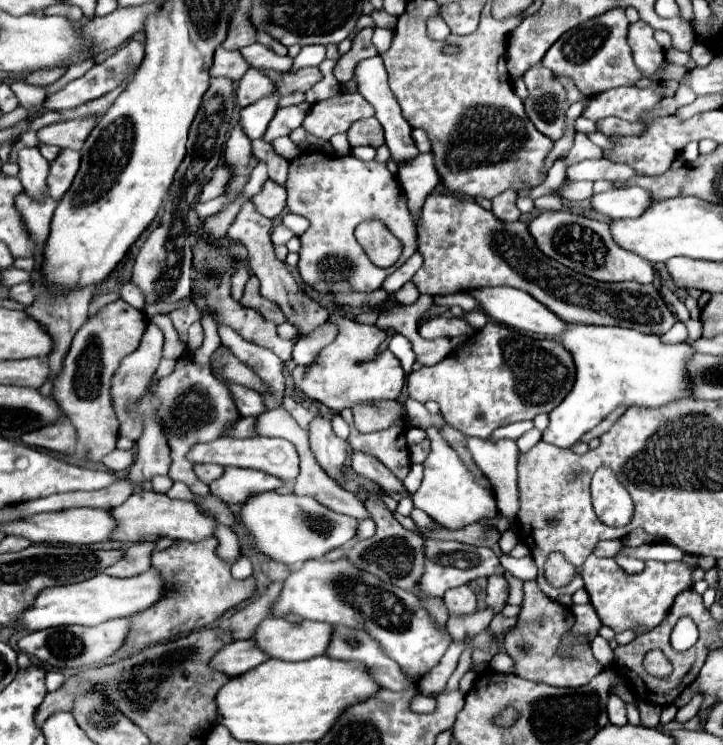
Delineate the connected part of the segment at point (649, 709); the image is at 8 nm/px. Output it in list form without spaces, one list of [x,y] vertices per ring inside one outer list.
[[[639,702],[637,707],[640,712],[642,726],[656,728],[660,725],[661,706],[647,702]]]

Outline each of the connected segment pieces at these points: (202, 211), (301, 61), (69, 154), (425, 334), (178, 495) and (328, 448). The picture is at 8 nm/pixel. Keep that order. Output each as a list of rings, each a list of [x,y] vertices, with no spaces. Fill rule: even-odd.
[[[217,197],[217,199],[213,199],[213,201],[207,201],[207,203],[193,203],[191,205],[191,209],[195,209],[195,213],[201,217],[201,219],[205,219],[205,217],[209,217],[209,215],[215,215],[221,207],[223,207],[223,203],[225,203],[225,197]]]
[[[311,45],[311,47],[303,47],[301,53],[293,59],[293,65],[289,69],[289,73],[299,71],[301,67],[311,67],[311,65],[319,65],[325,59],[325,47],[323,45]]]
[[[65,149],[51,163],[47,185],[49,185],[49,195],[55,201],[59,201],[63,197],[63,193],[69,189],[69,185],[73,183],[73,177],[75,177],[75,173],[79,169],[79,161],[81,161],[81,153],[79,151]]]
[[[433,317],[429,321],[423,321],[419,325],[419,335],[423,339],[437,339],[437,337],[457,337],[457,335],[463,335],[467,331],[473,331],[473,327],[463,321],[463,319],[447,319],[447,317]]]
[[[173,483],[173,487],[167,491],[171,499],[183,499],[183,501],[197,501],[197,497],[189,491],[185,483]]]
[[[313,419],[311,429],[309,429],[309,439],[311,439],[311,449],[315,453],[317,463],[321,469],[339,485],[345,483],[345,459],[349,445],[347,441],[341,441],[335,437],[331,429],[331,421],[327,419]]]

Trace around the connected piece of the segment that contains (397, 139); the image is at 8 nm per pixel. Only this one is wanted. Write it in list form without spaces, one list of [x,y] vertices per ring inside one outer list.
[[[373,57],[373,59],[365,59],[361,63],[357,63],[355,67],[355,81],[357,81],[357,89],[359,93],[375,107],[375,117],[377,121],[381,123],[383,131],[385,131],[385,145],[389,147],[393,159],[397,161],[407,161],[411,157],[415,157],[419,151],[415,149],[413,145],[413,139],[411,139],[411,125],[403,119],[401,115],[401,109],[399,109],[399,103],[395,99],[395,95],[391,93],[389,85],[387,85],[387,71],[383,67],[383,61],[379,61],[379,57]]]

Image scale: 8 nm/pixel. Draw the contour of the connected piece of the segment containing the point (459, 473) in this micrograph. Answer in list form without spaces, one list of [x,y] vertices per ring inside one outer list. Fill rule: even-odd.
[[[427,429],[427,435],[431,439],[431,453],[423,463],[425,475],[423,475],[421,487],[413,495],[415,507],[425,511],[435,523],[447,529],[463,529],[469,523],[497,517],[493,491],[489,491],[489,487],[481,487],[481,483],[475,481],[467,463],[435,429]],[[471,489],[475,489],[475,495],[467,495]]]

